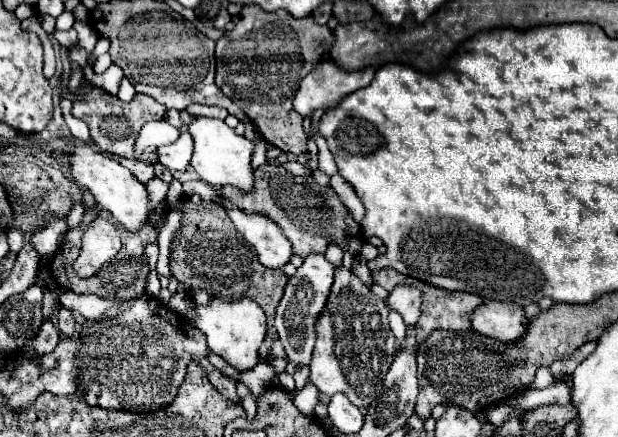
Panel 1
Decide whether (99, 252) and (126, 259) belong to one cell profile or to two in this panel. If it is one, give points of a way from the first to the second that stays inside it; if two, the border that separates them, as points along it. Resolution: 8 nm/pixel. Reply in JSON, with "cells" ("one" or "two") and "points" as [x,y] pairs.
{"cells":"two","points":[[76,275],[81,278],[95,275],[107,262],[115,258],[118,251],[122,248],[122,243]]}

